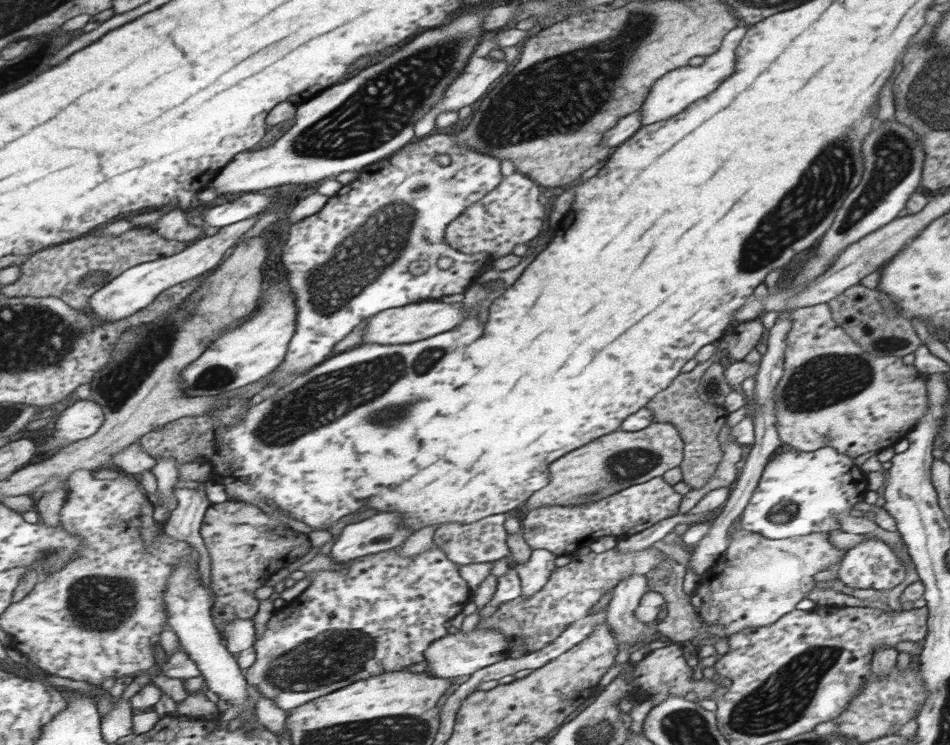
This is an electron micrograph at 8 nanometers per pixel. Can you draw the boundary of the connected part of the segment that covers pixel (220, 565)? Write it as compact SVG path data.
M232 500L210 507L203 526L203 536L212 558L212 585L216 592L213 615L227 644L229 622L237 618L254 618L260 612L261 602L254 592L266 586L268 579L281 567L306 556L312 550L312 540L308 535L292 530L288 524L274 520L262 508Z

